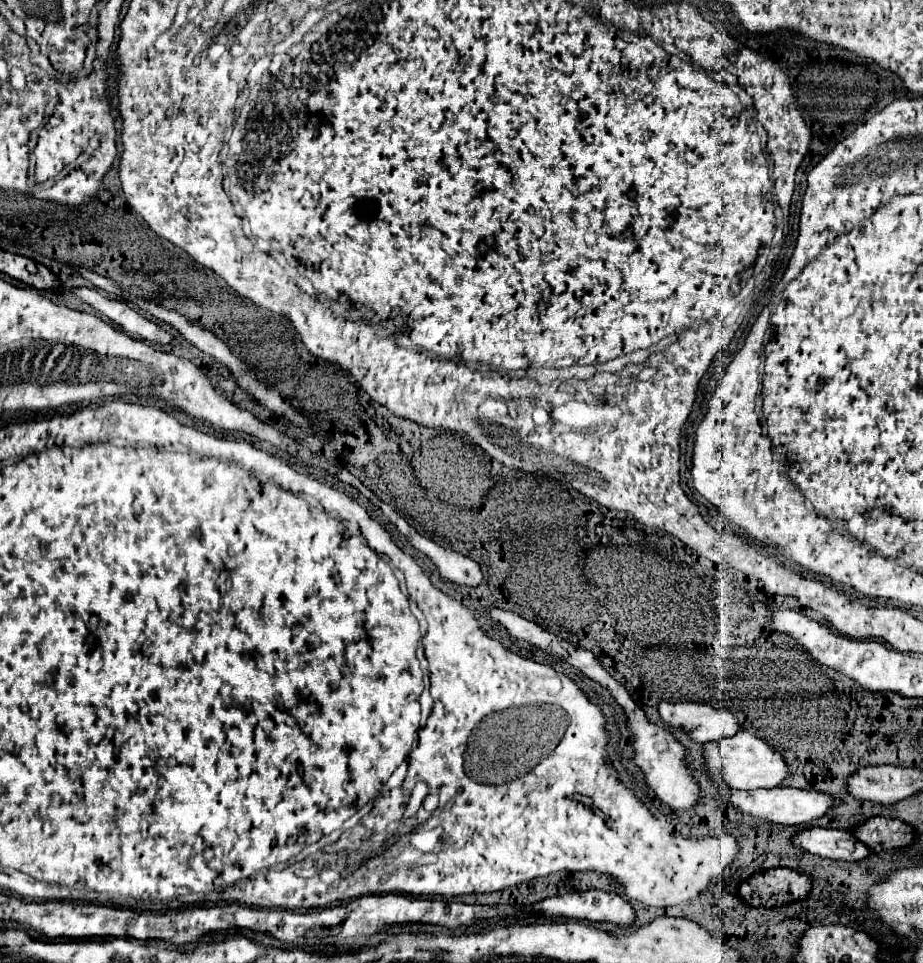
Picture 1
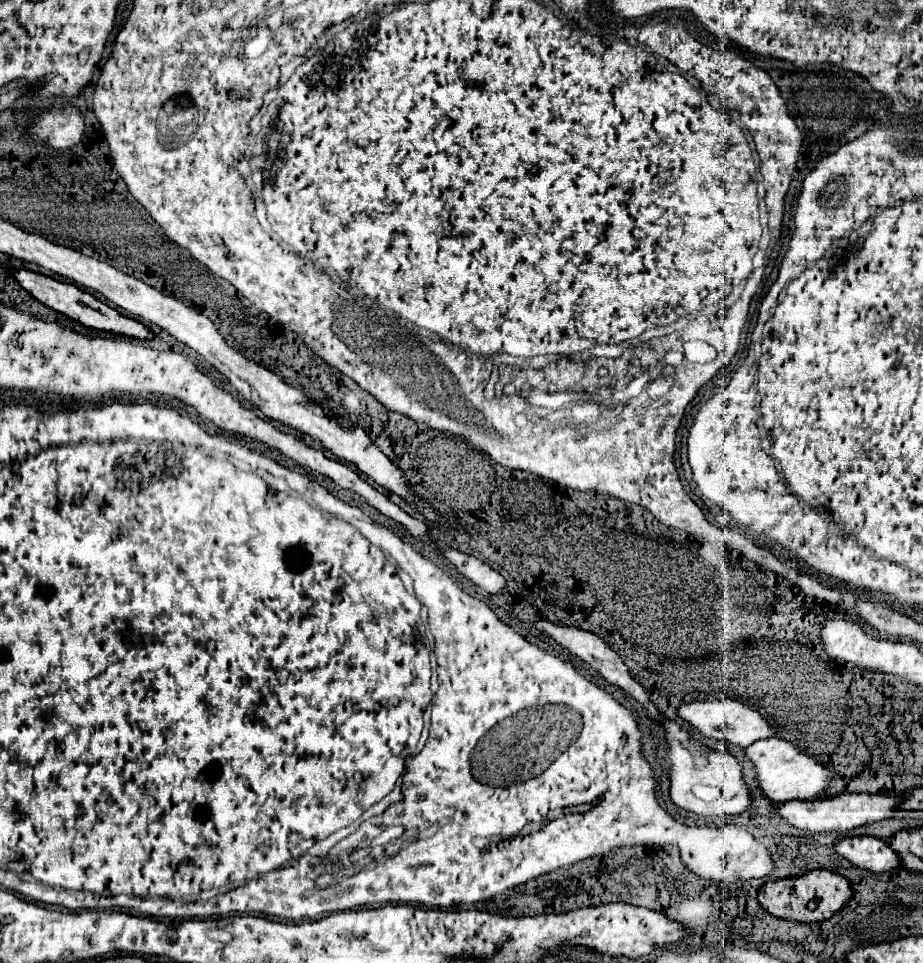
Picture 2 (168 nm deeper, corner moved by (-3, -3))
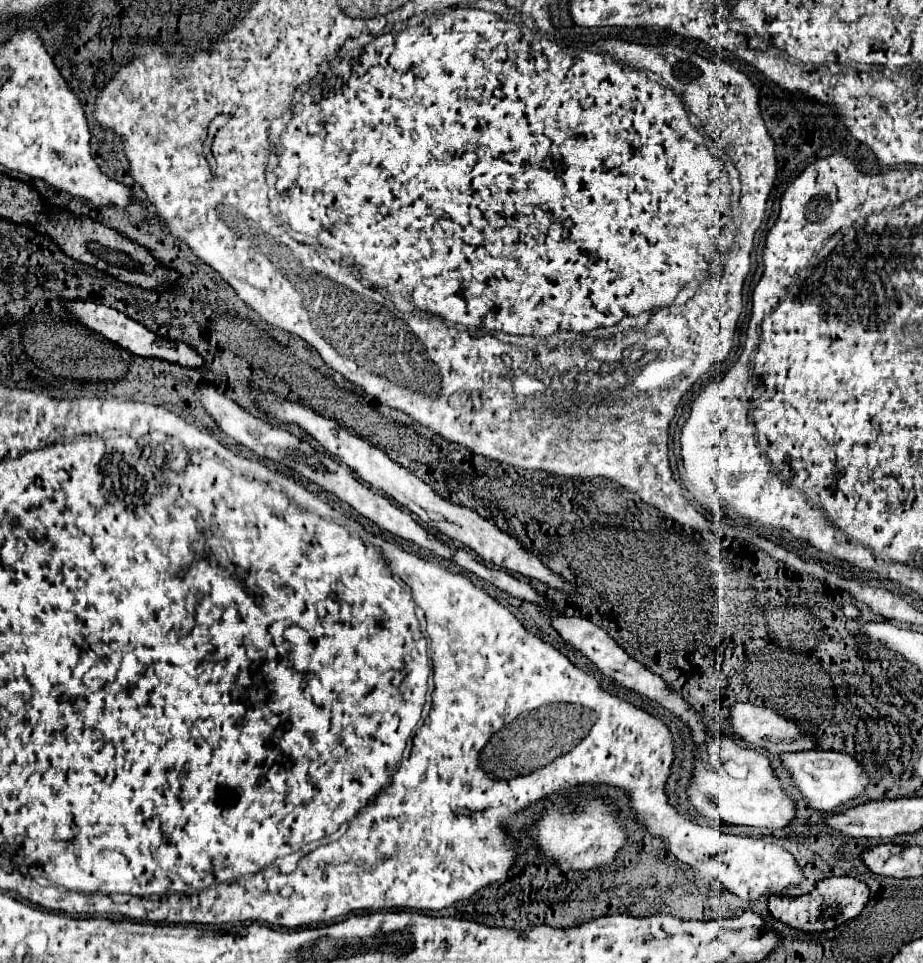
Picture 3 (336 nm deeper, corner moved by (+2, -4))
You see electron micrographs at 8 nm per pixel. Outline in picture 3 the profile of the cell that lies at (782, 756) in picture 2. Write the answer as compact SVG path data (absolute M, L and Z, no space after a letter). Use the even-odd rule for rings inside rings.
M805 751L805 753L783 753L779 757L783 765L789 769L795 787L805 795L807 803L813 809L833 811L839 805L861 797L869 787L869 773L851 755L837 751Z

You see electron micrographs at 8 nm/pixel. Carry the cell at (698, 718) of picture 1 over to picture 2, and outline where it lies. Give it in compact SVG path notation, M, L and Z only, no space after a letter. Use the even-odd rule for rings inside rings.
M714 700L714 702L692 702L692 704L682 704L678 708L678 716L688 722L696 732L700 732L706 738L714 740L724 740L728 744L744 748L746 744L752 744L754 740L760 738L770 738L774 736L774 730L766 720L752 708L748 708L742 702L736 700Z

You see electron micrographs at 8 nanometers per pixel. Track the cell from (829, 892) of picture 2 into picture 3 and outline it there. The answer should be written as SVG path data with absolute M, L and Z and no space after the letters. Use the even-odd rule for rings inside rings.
M829 877L817 883L817 889L801 897L769 897L769 911L777 921L783 921L801 931L829 931L837 925L855 919L869 901L869 887L853 877Z

